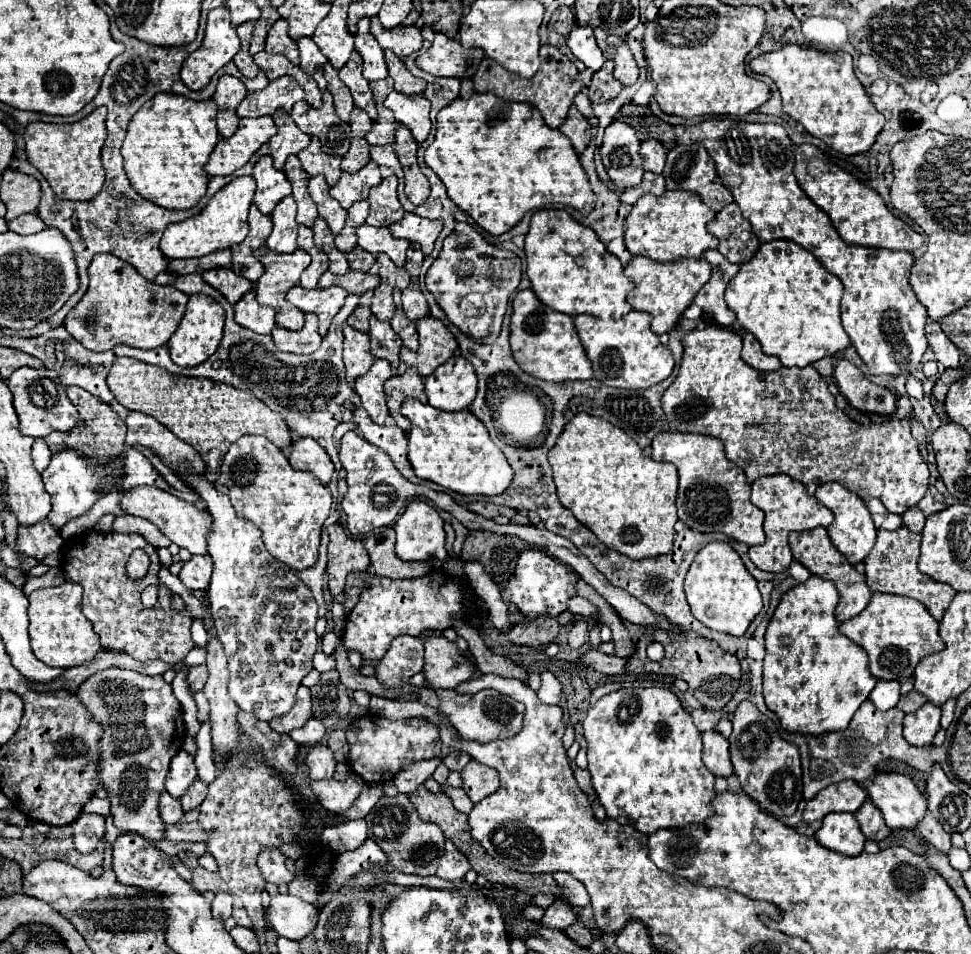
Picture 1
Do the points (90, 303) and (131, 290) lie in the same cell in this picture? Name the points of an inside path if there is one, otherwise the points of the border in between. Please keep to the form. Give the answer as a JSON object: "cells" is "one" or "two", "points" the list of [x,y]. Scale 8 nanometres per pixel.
{"cells":"one","points":[[111,296]]}

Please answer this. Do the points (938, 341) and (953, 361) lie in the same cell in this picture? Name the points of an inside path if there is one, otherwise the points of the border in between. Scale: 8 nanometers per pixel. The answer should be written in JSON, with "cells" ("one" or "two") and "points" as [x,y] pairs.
{"cells":"one","points":[[943,354]]}

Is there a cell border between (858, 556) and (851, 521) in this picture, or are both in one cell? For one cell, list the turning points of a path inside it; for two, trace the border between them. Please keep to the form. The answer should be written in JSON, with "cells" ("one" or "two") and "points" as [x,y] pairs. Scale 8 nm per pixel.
{"cells":"one","points":[[859,535]]}

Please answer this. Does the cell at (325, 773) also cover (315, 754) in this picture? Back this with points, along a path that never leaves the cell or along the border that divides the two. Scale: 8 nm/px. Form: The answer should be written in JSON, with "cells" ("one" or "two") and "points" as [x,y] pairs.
{"cells":"one","points":[[318,765]]}

